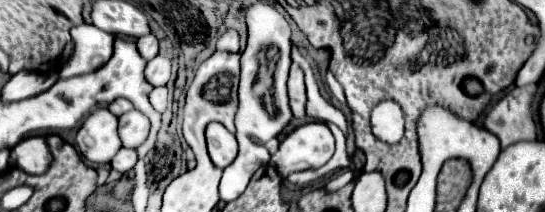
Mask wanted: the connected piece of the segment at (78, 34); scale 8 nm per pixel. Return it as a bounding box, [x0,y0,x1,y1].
[61,24,113,78]

